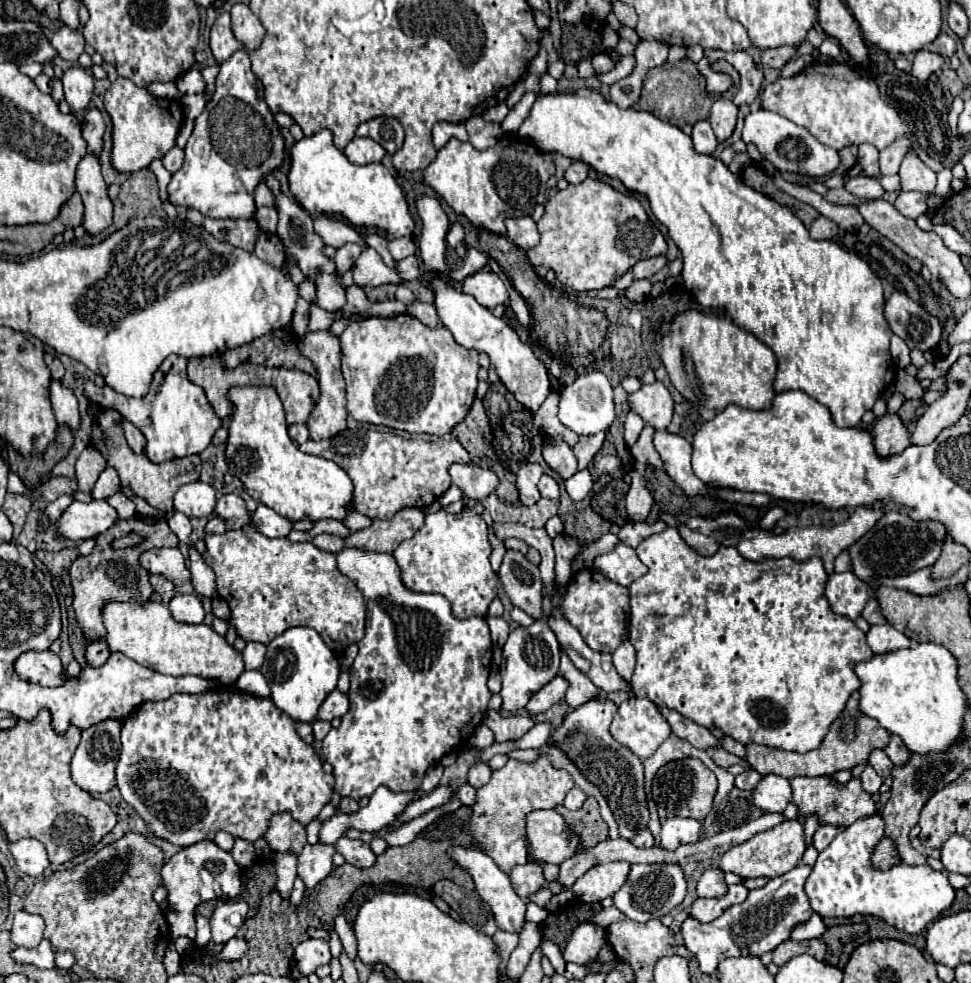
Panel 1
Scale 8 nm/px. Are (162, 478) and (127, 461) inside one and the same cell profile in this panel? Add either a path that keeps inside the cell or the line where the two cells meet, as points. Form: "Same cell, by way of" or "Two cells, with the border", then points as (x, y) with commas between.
Same cell, by way of (155, 475)

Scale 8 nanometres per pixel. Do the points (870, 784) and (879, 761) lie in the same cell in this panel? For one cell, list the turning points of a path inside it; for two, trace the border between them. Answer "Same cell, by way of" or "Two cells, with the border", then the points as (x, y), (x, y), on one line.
Two cells, with the border (868, 763), (870, 764), (870, 766), (872, 766), (872, 768), (874, 768), (876, 774), (878, 774), (878, 776), (881, 776), (883, 779)

